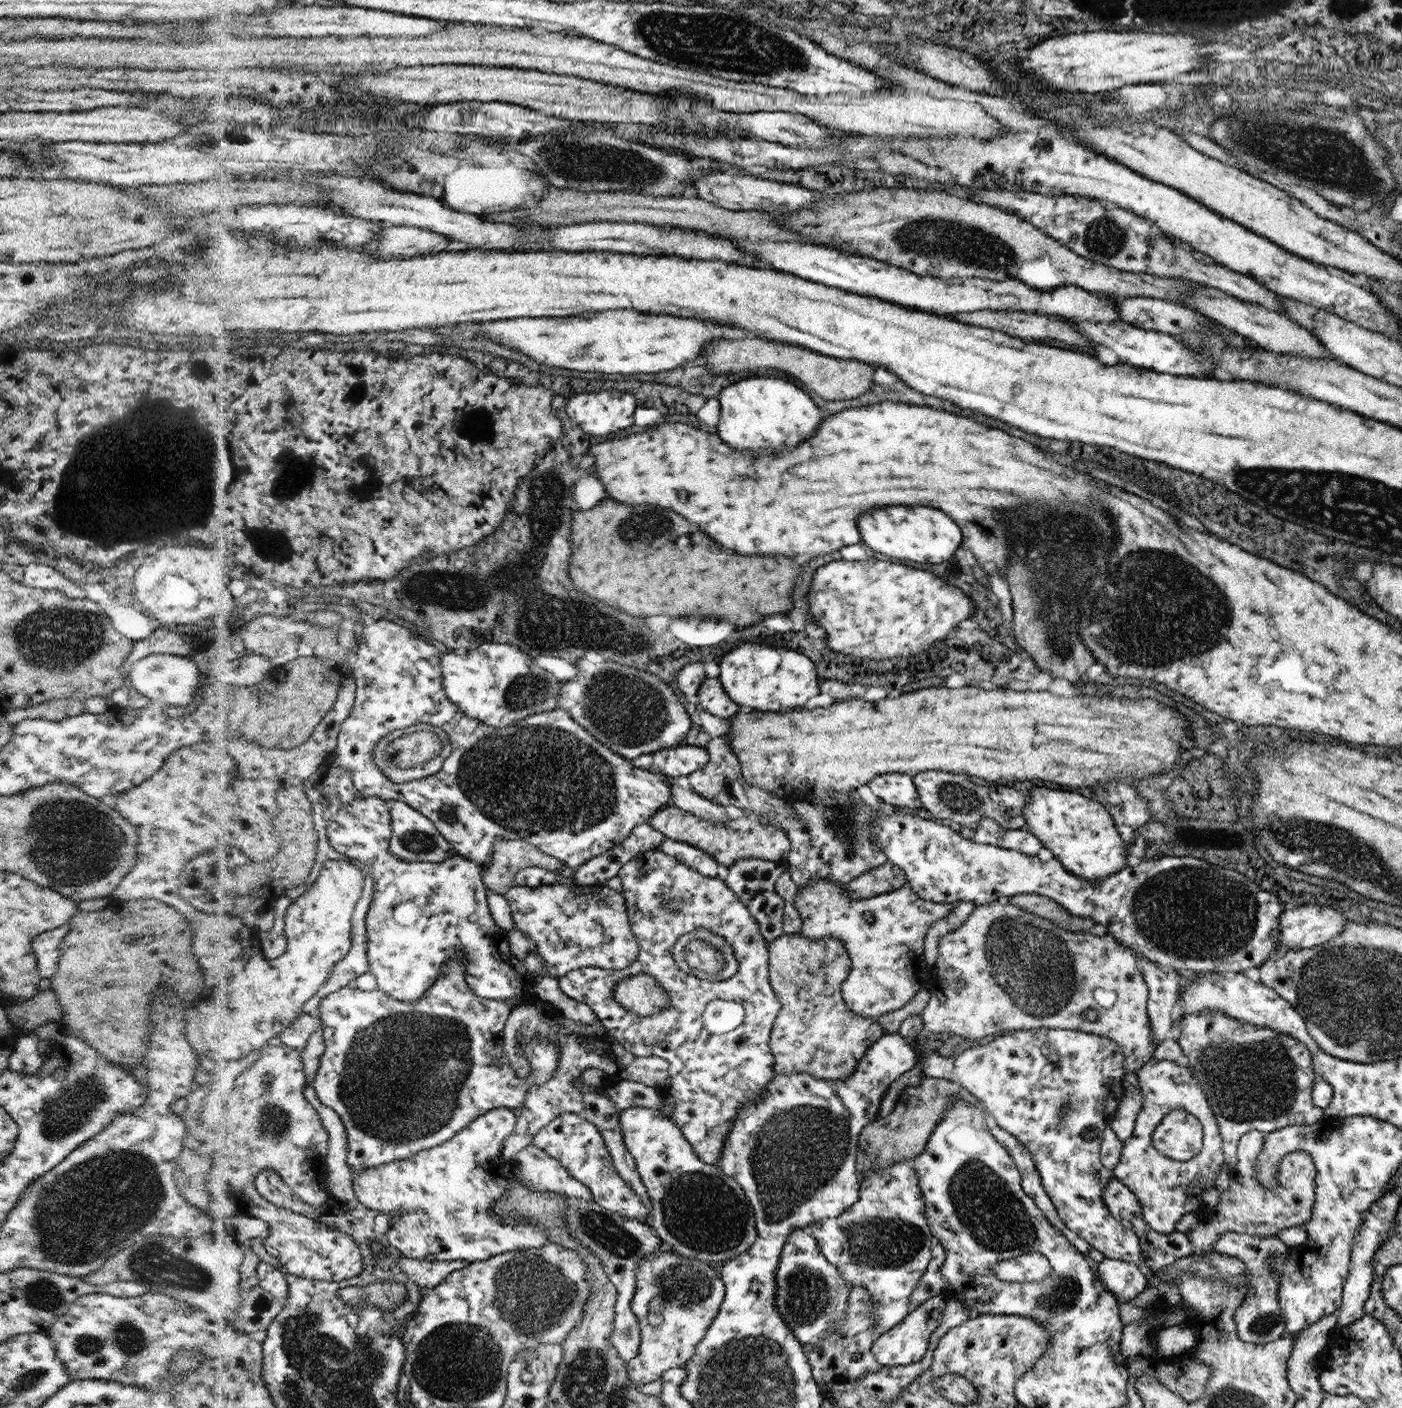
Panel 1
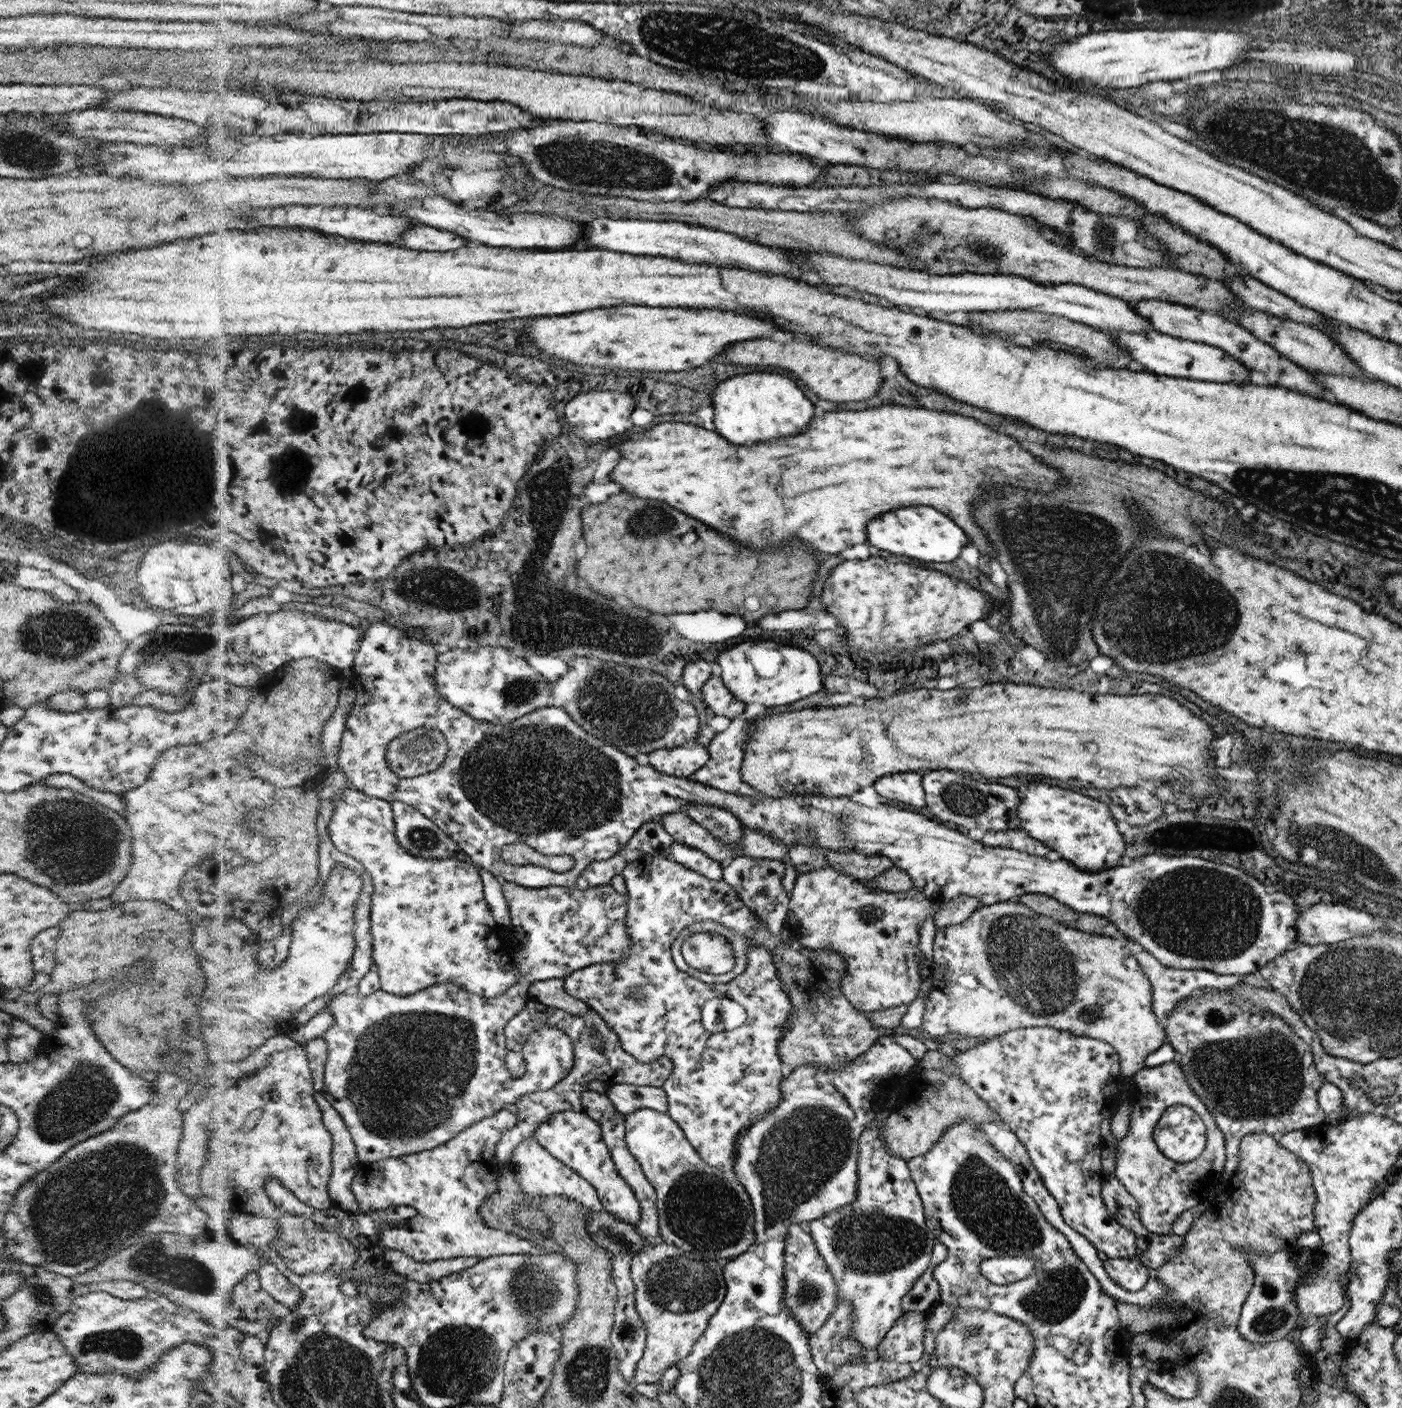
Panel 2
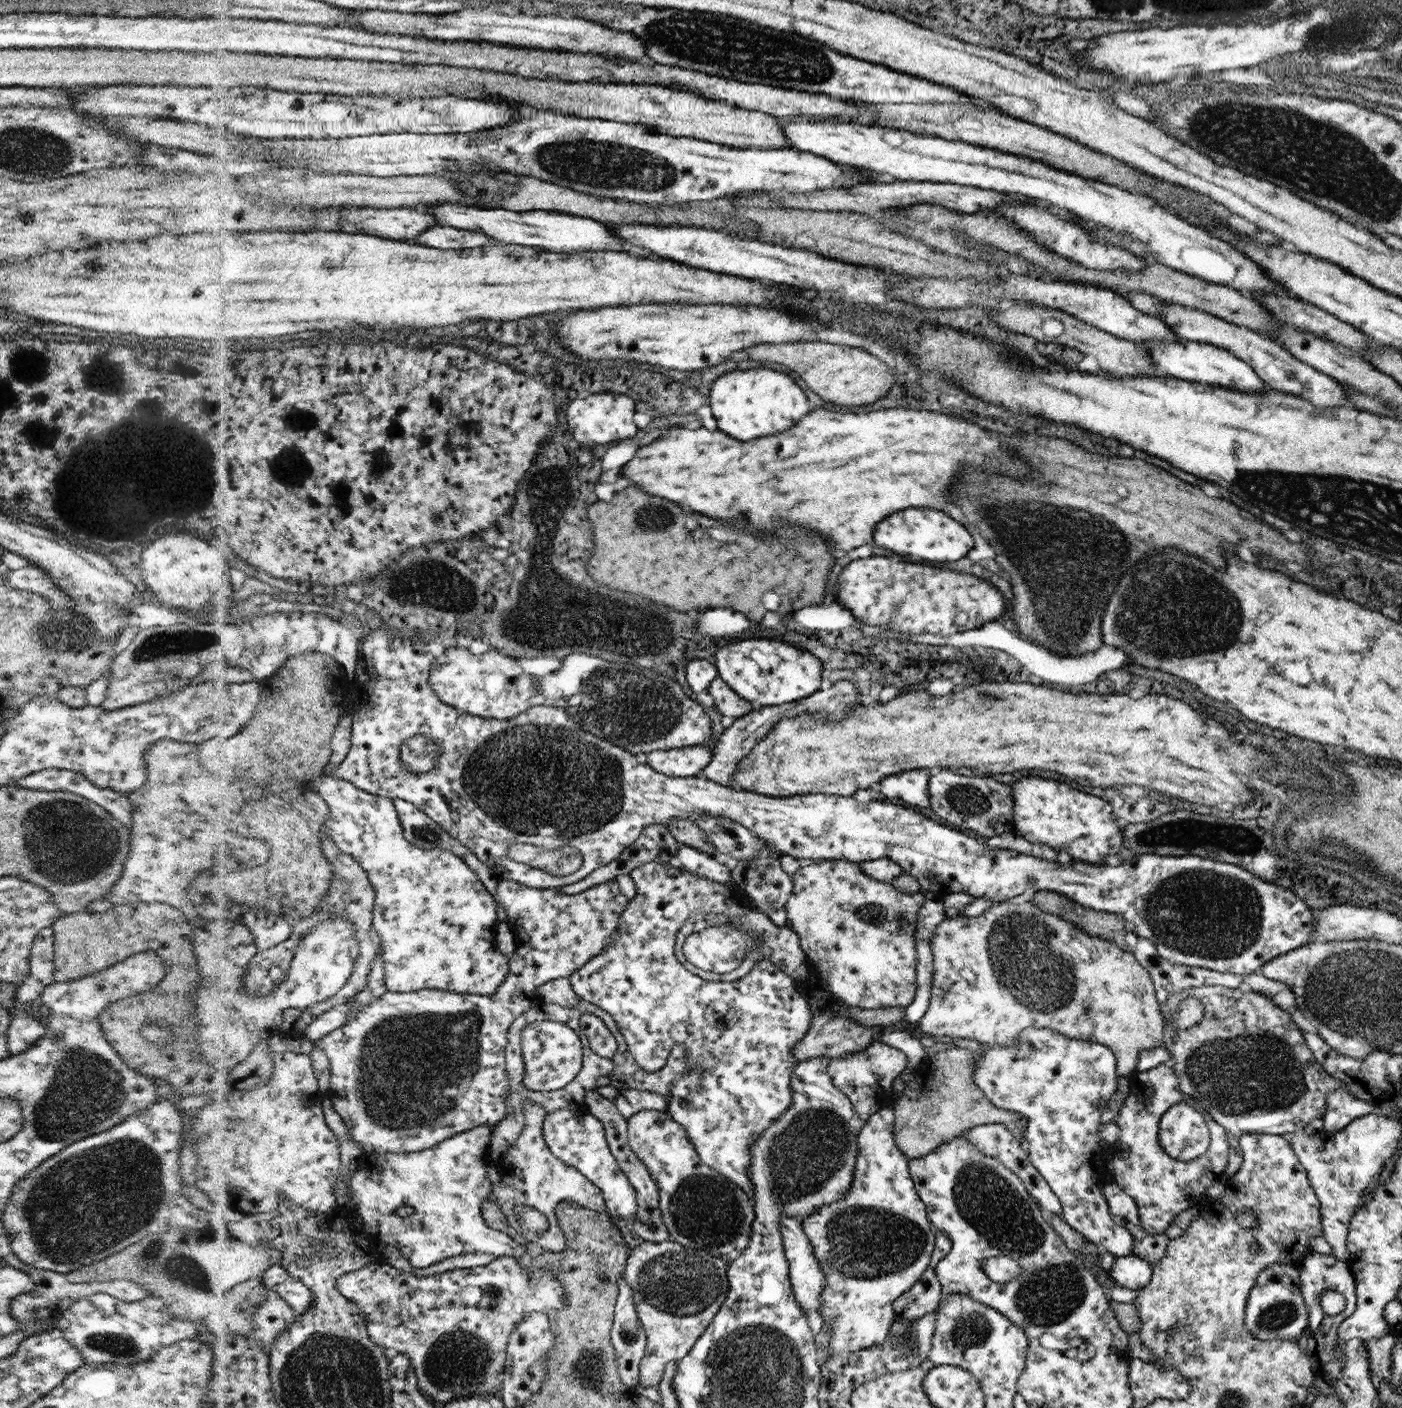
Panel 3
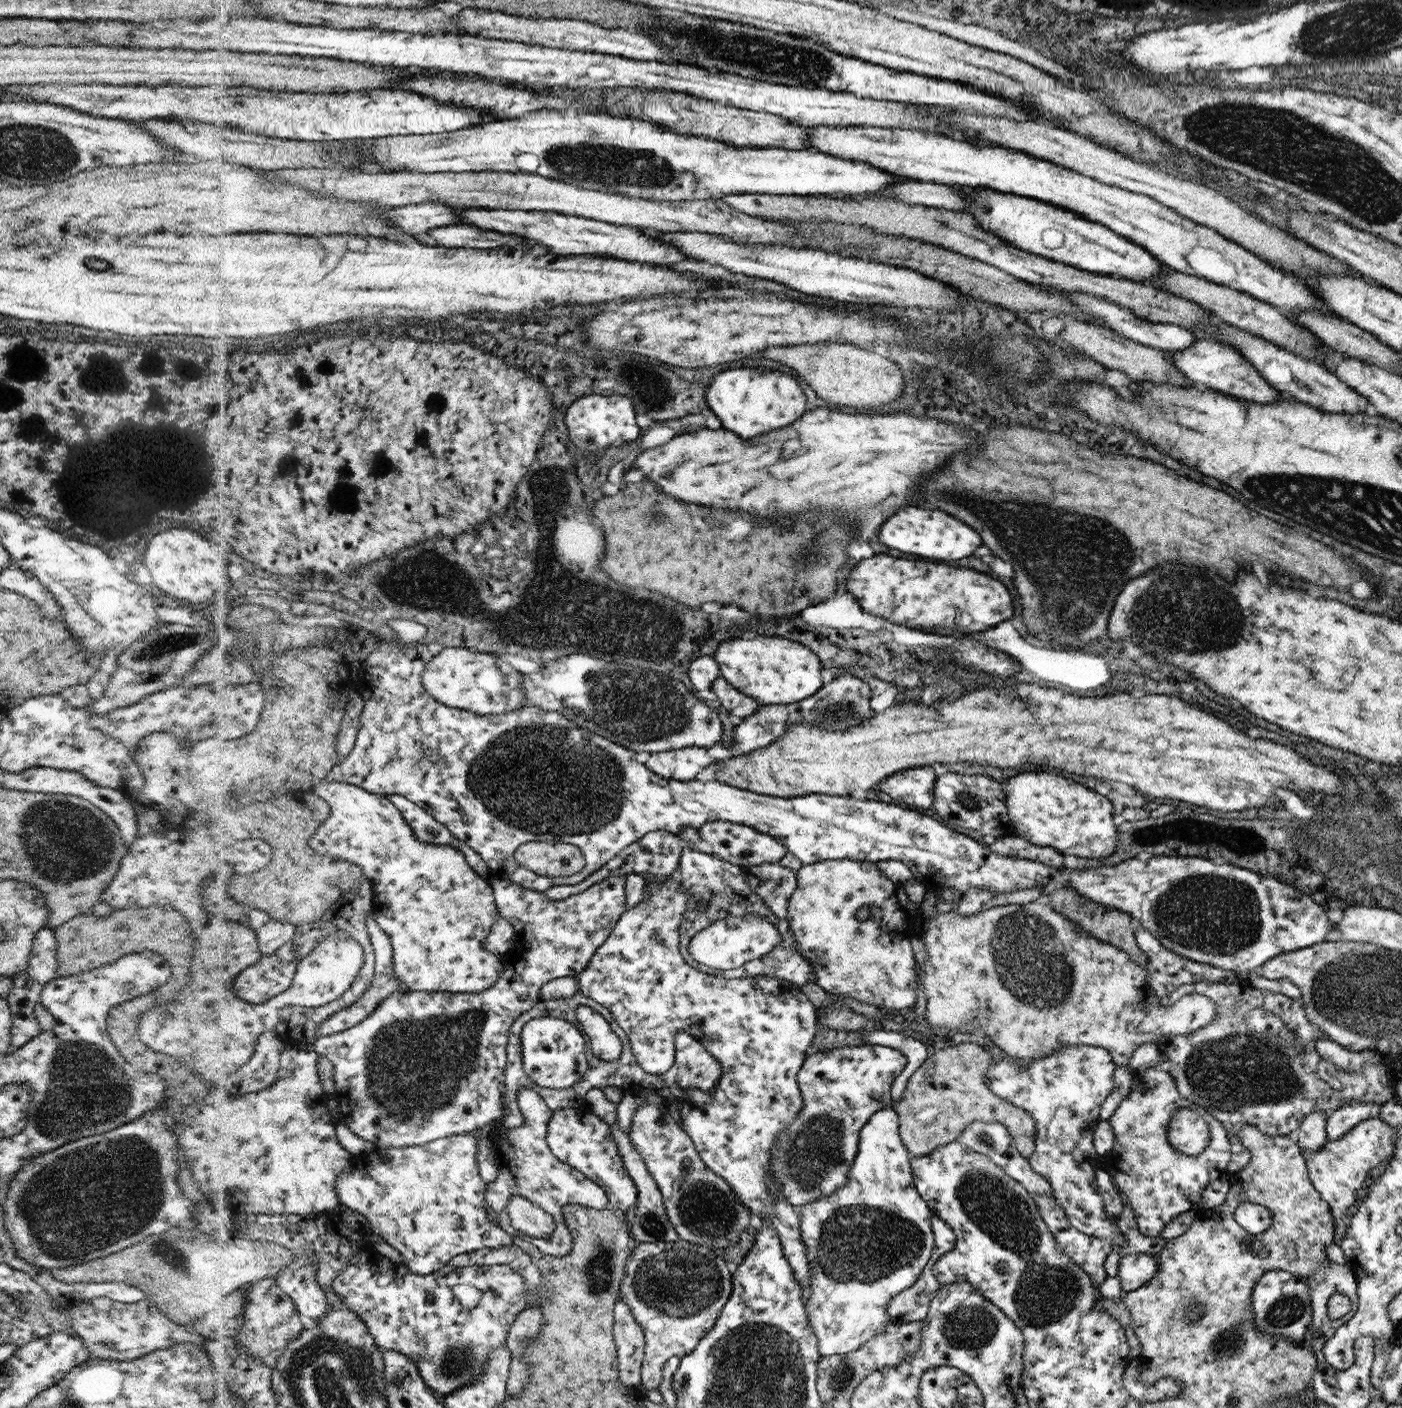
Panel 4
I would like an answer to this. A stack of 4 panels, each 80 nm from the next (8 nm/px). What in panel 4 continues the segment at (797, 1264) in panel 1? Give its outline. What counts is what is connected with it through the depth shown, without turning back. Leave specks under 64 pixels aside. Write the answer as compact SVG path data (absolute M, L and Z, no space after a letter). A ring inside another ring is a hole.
M645 875L644 887L642 890L642 897L639 902L631 909L626 909L622 912L621 918L614 924L613 930L607 936L605 942L595 952L593 958L590 959L589 966L583 971L579 971L575 976L577 990L587 998L594 1000L597 1004L606 1008L612 1014L615 1024L627 1038L633 1058L635 1062L647 1073L661 1074L664 1073L672 1064L674 1059L674 1036L678 1032L684 1032L692 1036L701 1046L719 1063L720 1075L718 1076L715 1086L713 1086L710 1093L699 1090L698 1088L686 1088L681 1091L681 1096L676 1103L676 1112L680 1118L680 1127L684 1129L690 1139L694 1143L694 1148L698 1151L698 1155L705 1162L707 1169L711 1172L717 1173L726 1181L726 1184L731 1187L731 1192L739 1198L739 1202L747 1212L751 1213L754 1222L761 1219L769 1221L769 1226L774 1228L774 1231L782 1240L783 1252L786 1253L787 1260L790 1260L790 1267L794 1271L794 1279L798 1280L798 1284L804 1287L810 1284L810 1264L807 1262L806 1246L799 1238L799 1224L800 1218L797 1210L791 1205L787 1204L785 1199L779 1197L779 1185L773 1181L771 1177L771 1162L770 1162L770 1146L774 1143L776 1136L782 1133L789 1123L792 1123L795 1115L798 1115L799 1109L802 1107L802 1093L798 1088L797 1074L799 1067L802 1066L803 1059L807 1056L807 1050L810 1046L811 1039L816 1031L816 1013L817 1009L813 1006L812 1002L800 991L799 986L789 984L785 980L775 980L768 976L753 976L753 978L733 978L725 979L719 976L713 976L705 972L699 972L693 967L689 967L685 960L681 958L678 951L678 928L680 927L680 919L685 912L685 904L688 902L688 892L683 888L683 884L679 883L676 876L667 877L664 881L659 882L655 875Z

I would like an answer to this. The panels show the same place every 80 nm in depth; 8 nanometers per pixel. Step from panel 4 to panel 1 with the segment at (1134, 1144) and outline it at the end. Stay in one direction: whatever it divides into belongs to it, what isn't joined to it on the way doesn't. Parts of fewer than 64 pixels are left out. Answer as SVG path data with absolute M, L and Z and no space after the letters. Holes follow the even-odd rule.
M1150 1059L1143 1067L1138 1068L1136 1077L1142 1094L1142 1105L1135 1117L1132 1133L1129 1138L1123 1140L1120 1157L1112 1172L1115 1174L1115 1180L1121 1182L1139 1202L1145 1226L1158 1234L1170 1234L1183 1215L1203 1205L1202 1194L1205 1189L1214 1188L1215 1179L1225 1162L1221 1134L1205 1093L1187 1067L1178 1066L1170 1060ZM1174 1108L1189 1112L1202 1125L1202 1150L1185 1164L1164 1157L1157 1147L1151 1144L1154 1128Z

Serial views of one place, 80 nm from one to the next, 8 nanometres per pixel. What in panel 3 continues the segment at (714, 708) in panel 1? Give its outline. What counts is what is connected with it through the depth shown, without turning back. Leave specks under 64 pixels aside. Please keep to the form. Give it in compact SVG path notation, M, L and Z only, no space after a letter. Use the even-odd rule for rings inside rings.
M715 677L706 690L713 699L713 706L719 715L737 719L751 712L750 703L735 695L719 677Z

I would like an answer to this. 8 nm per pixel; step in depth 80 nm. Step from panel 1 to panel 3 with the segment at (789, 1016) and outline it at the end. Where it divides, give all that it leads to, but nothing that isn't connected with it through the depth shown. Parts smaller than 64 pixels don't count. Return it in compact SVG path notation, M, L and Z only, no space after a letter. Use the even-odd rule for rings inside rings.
M811 960L809 961L809 970L805 982L796 982L795 989L807 1001L811 1018L809 1026L804 1032L804 1037L794 1044L793 1057L797 1062L810 1058L837 1058L851 1052L859 1052L870 1046L875 1040L871 1031L860 1025L857 1021L850 1019L845 1015L840 1015L843 1001L840 1001L819 978L819 972Z

